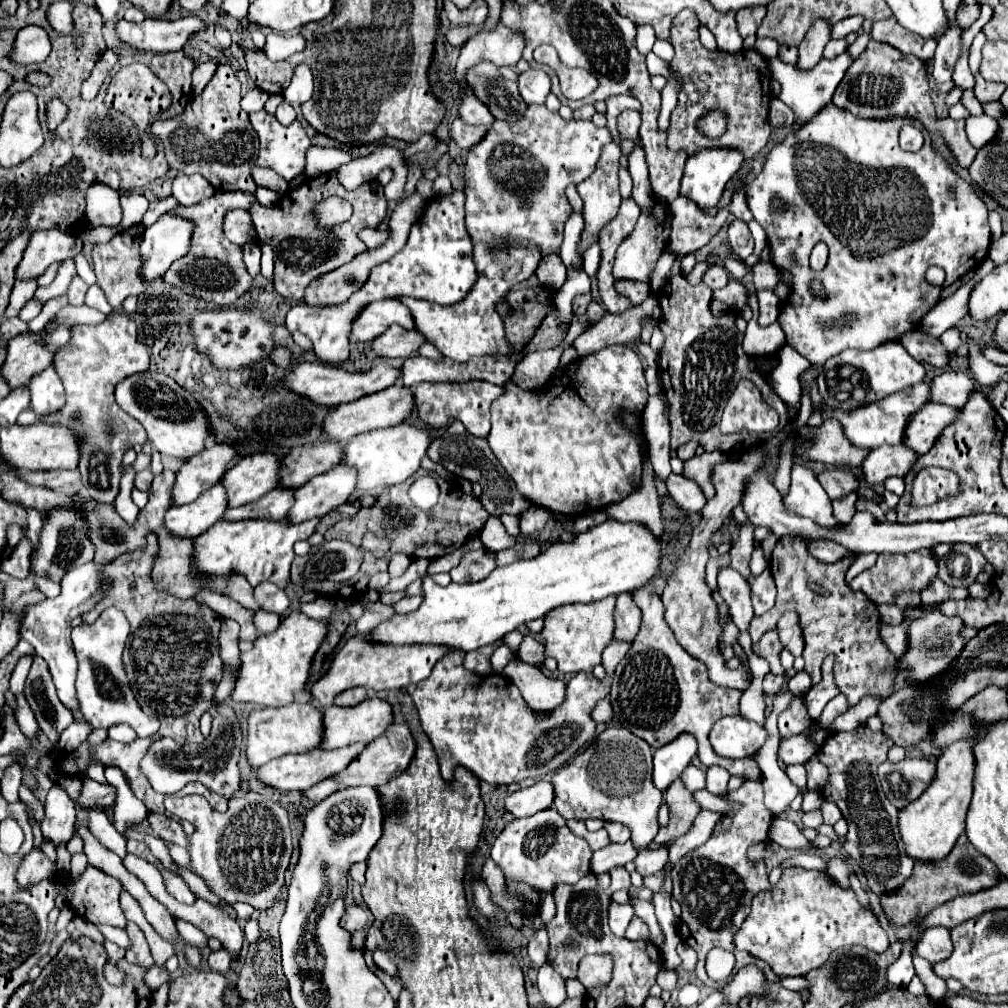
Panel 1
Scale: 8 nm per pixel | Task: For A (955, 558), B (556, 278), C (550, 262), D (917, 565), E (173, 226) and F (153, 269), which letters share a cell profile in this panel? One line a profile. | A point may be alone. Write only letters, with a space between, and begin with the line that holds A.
A
B C
D
E F

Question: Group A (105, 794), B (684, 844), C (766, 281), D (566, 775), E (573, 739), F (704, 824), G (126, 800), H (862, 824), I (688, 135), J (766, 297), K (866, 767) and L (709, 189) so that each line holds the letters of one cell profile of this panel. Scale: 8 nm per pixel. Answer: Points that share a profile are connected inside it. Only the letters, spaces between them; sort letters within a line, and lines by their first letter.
A
B F
C
D
E
G
H K
I
J
L

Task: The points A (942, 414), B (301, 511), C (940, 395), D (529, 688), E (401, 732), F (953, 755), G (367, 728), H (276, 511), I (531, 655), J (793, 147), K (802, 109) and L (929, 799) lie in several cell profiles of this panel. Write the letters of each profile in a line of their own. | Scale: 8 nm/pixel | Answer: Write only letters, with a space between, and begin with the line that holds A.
A
B
C
D
E
F L
G
H
I
J
K

